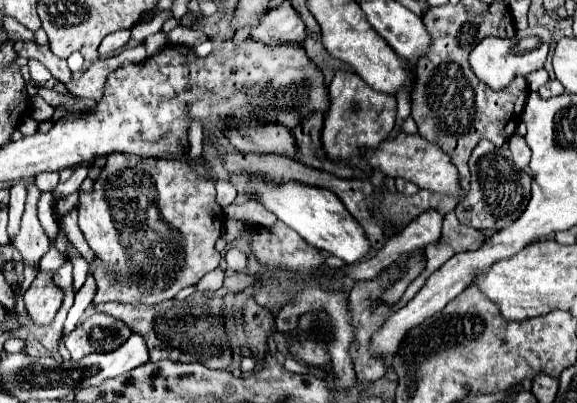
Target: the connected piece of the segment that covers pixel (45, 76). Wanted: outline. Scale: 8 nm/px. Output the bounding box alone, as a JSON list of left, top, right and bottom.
[27,59,51,81]

